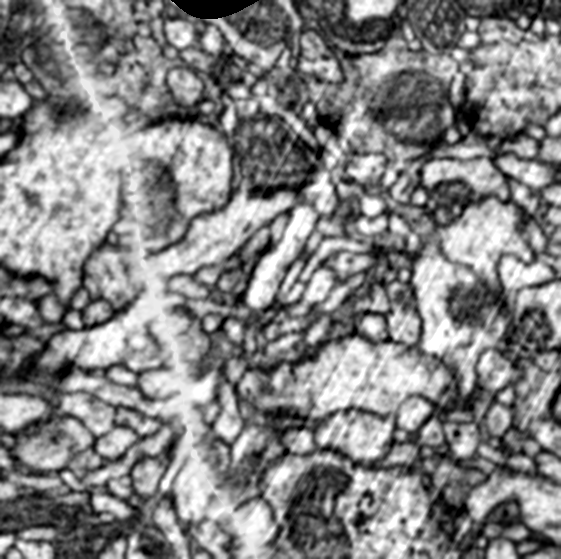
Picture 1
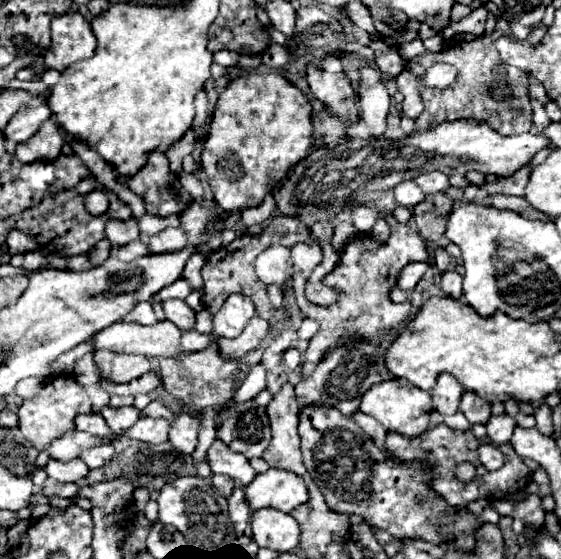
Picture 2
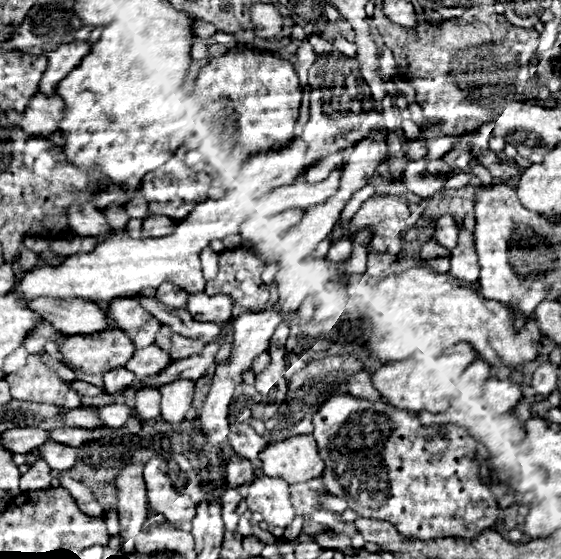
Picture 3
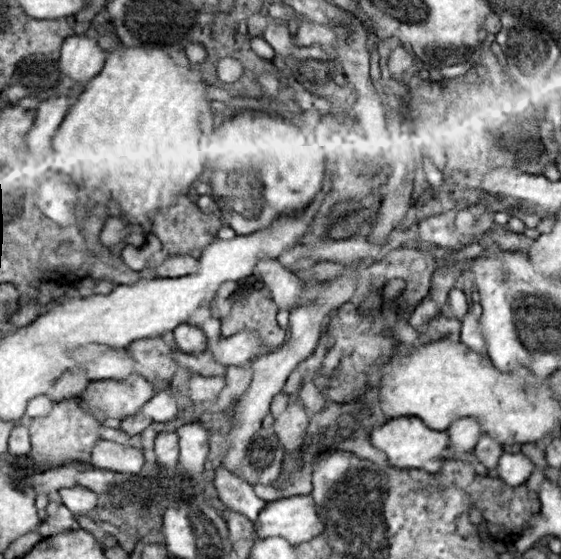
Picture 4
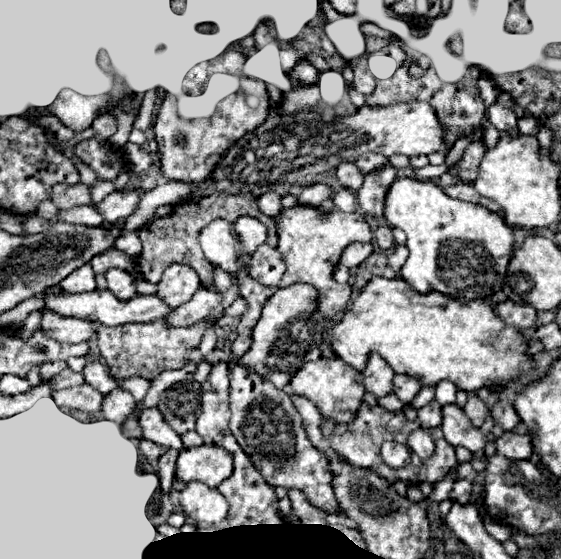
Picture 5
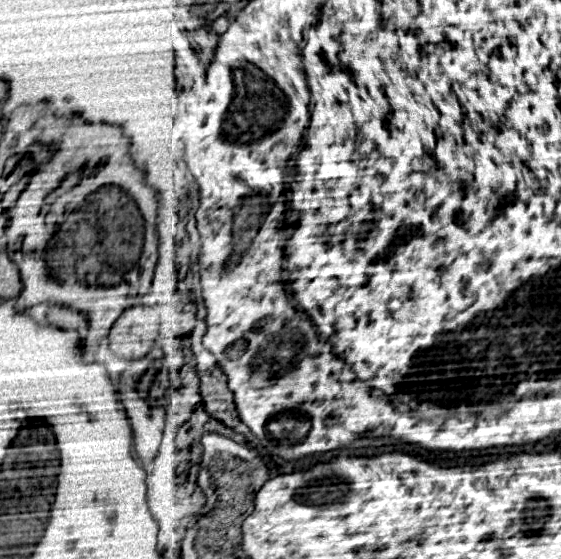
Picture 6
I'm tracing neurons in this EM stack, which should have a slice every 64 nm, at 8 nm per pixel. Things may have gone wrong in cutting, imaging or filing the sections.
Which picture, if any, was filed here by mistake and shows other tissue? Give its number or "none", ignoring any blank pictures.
6

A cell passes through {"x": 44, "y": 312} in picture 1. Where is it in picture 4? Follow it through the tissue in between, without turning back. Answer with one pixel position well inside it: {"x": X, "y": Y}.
{"x": 133, "y": 256}

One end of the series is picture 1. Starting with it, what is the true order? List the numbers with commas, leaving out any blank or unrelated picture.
1, 3, 4, 2, 5

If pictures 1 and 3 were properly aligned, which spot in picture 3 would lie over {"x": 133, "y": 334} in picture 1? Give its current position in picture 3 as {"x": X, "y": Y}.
{"x": 185, "y": 255}

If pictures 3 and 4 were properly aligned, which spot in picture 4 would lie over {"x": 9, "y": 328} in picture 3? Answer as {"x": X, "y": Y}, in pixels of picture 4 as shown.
{"x": 26, "y": 374}

